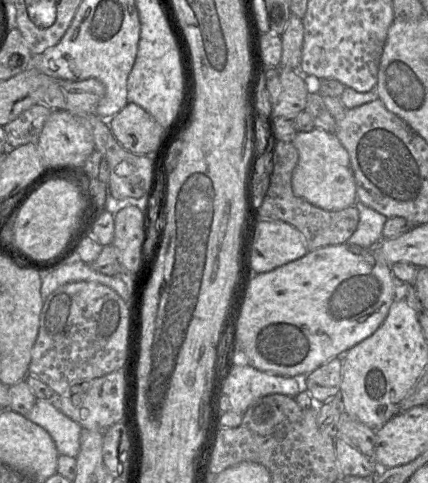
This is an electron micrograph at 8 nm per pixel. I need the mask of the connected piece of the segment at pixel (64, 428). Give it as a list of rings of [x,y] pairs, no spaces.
[[[37,399],[31,411],[24,417],[49,433],[59,455],[77,457],[83,428],[64,415],[51,401]]]

